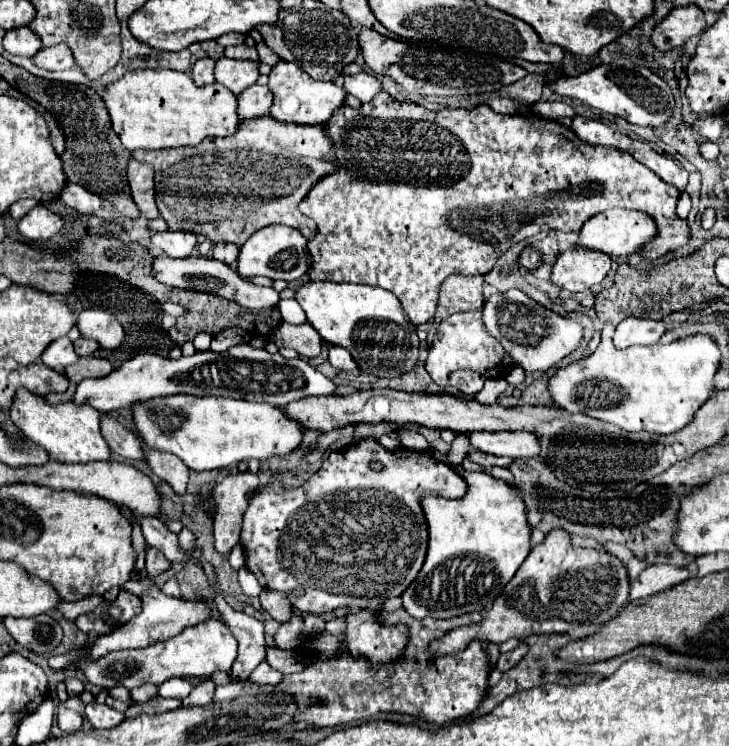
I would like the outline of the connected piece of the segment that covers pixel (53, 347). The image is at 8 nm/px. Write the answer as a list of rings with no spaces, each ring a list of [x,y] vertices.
[[[65,336],[65,338],[59,338],[59,340],[55,340],[55,342],[51,342],[51,344],[45,348],[43,356],[41,356],[43,364],[49,366],[49,368],[53,368],[53,370],[63,370],[65,366],[73,364],[77,358],[79,358],[79,356],[75,354],[73,344],[71,344],[71,340],[69,340],[67,336]]]

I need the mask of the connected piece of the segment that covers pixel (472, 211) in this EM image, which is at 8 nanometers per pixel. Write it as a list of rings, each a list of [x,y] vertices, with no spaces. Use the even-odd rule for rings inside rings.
[[[381,90],[371,102],[365,102],[359,108],[351,108],[351,106],[343,104],[341,108],[337,108],[337,112],[333,112],[333,116],[323,124],[323,128],[325,128],[325,134],[333,142],[339,168],[335,174],[323,176],[299,204],[299,210],[307,218],[313,218],[319,226],[319,234],[313,240],[309,240],[309,244],[307,244],[309,254],[311,254],[311,266],[309,266],[307,276],[309,276],[309,280],[351,282],[351,284],[367,284],[367,286],[385,288],[399,298],[399,302],[405,308],[413,326],[425,324],[435,316],[437,300],[439,300],[439,286],[447,276],[451,276],[451,274],[463,274],[463,276],[487,274],[495,266],[495,262],[503,254],[503,250],[509,250],[515,242],[521,242],[533,234],[539,234],[541,230],[579,232],[583,222],[587,222],[591,216],[595,216],[607,208],[631,208],[631,210],[641,210],[641,212],[653,216],[653,220],[657,222],[657,238],[653,238],[651,242],[647,242],[639,248],[639,256],[645,262],[653,262],[653,260],[665,256],[667,252],[673,252],[689,242],[689,226],[685,220],[679,220],[677,212],[675,212],[675,204],[679,198],[677,188],[673,188],[671,184],[665,184],[655,172],[651,172],[647,166],[637,162],[633,156],[627,156],[621,150],[613,150],[613,148],[605,148],[605,146],[591,146],[591,144],[579,140],[571,128],[567,128],[555,120],[545,120],[533,112],[511,114],[511,116],[495,114],[487,104],[481,104],[473,110],[457,108],[457,110],[433,112],[415,102],[397,102],[385,90]]]

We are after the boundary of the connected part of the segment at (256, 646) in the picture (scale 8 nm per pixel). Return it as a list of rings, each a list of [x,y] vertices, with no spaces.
[[[215,596],[217,612],[221,614],[221,622],[229,628],[229,632],[239,642],[239,654],[231,668],[233,680],[247,680],[249,674],[265,660],[265,636],[263,636],[263,622],[247,616],[243,612],[233,610],[225,604],[223,596]]]

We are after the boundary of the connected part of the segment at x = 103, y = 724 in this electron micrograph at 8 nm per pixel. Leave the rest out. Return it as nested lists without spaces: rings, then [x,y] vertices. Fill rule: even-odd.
[[[91,702],[85,706],[85,716],[93,728],[115,728],[125,718],[121,712],[109,708],[107,704]]]

